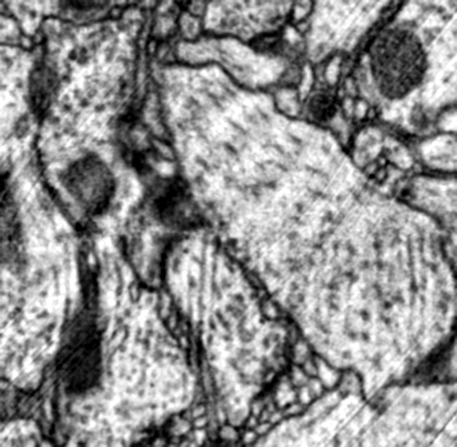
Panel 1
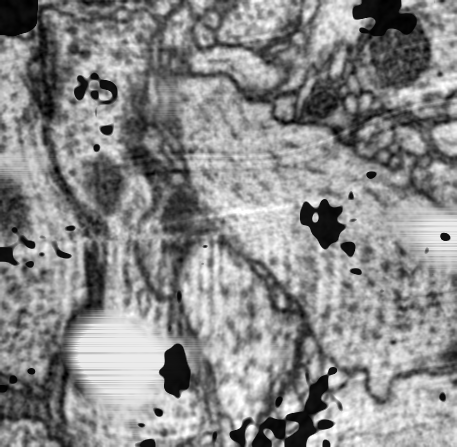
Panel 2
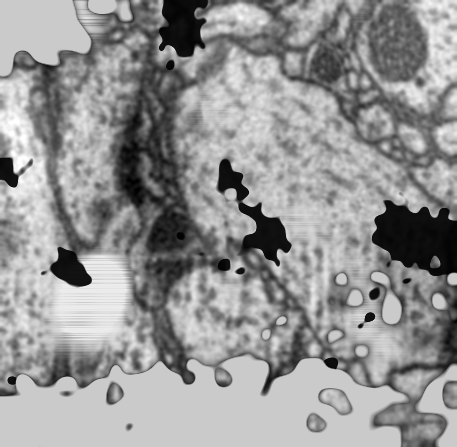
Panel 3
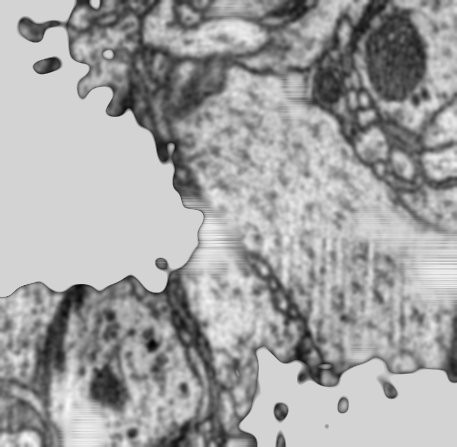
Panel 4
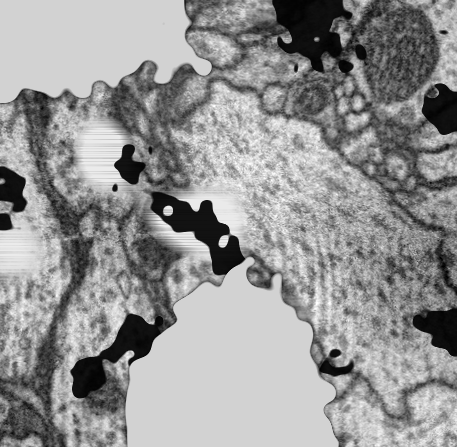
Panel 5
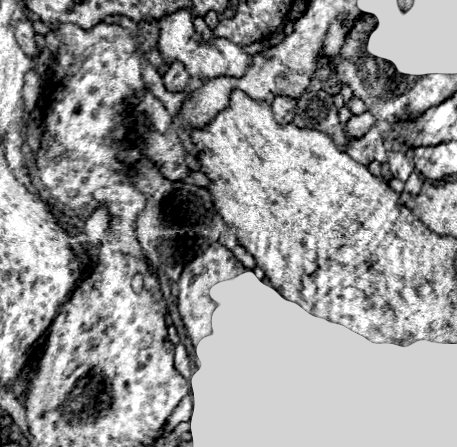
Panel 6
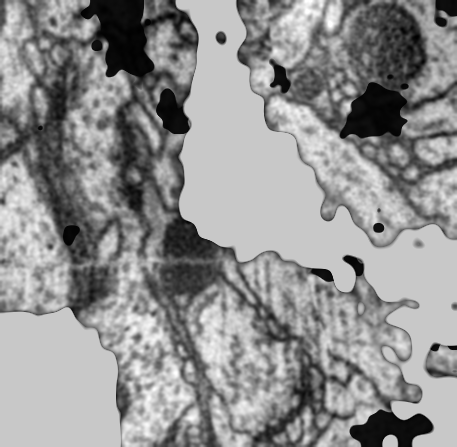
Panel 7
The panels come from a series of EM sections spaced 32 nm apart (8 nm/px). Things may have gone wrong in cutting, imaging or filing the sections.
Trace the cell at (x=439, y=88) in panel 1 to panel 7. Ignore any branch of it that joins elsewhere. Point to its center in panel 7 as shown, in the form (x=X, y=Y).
(x=411, y=41)

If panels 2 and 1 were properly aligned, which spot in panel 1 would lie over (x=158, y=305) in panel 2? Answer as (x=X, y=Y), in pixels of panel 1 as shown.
(x=148, y=293)

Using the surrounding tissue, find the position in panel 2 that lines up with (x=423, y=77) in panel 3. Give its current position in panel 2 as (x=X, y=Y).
(x=425, y=81)

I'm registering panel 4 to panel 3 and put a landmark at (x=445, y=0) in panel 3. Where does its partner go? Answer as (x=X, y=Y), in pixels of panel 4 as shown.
(x=444, y=11)

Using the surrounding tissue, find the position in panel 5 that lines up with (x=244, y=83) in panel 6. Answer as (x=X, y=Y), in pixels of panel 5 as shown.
(x=228, y=74)

